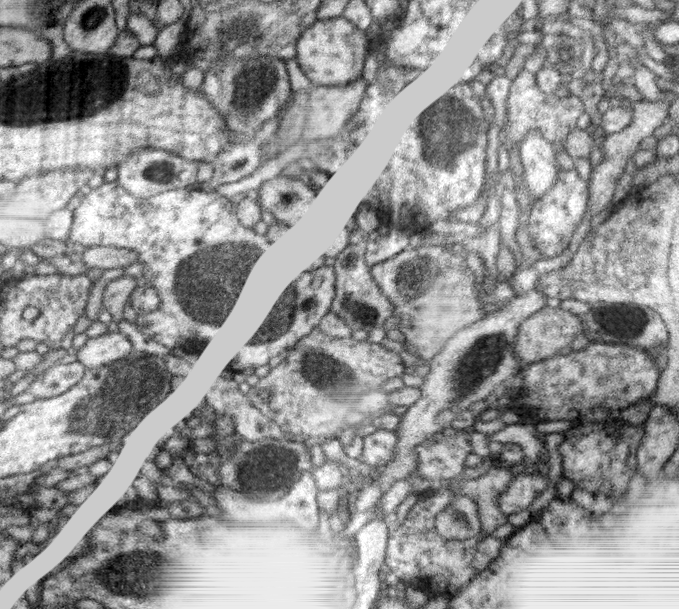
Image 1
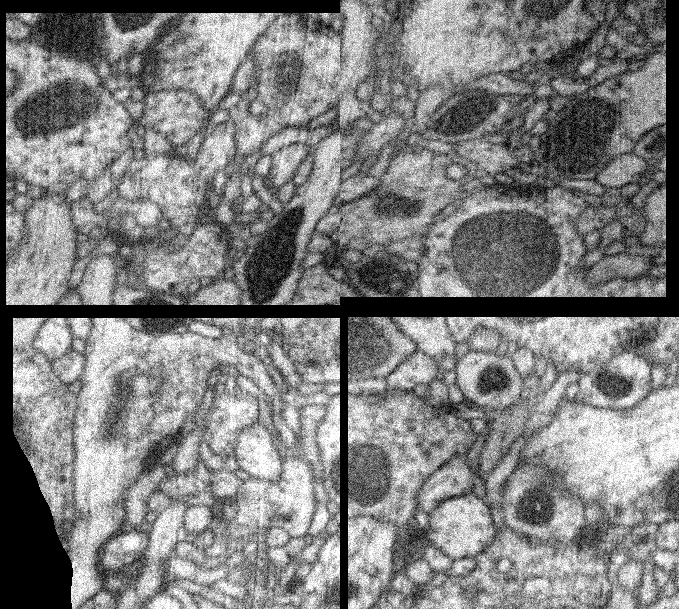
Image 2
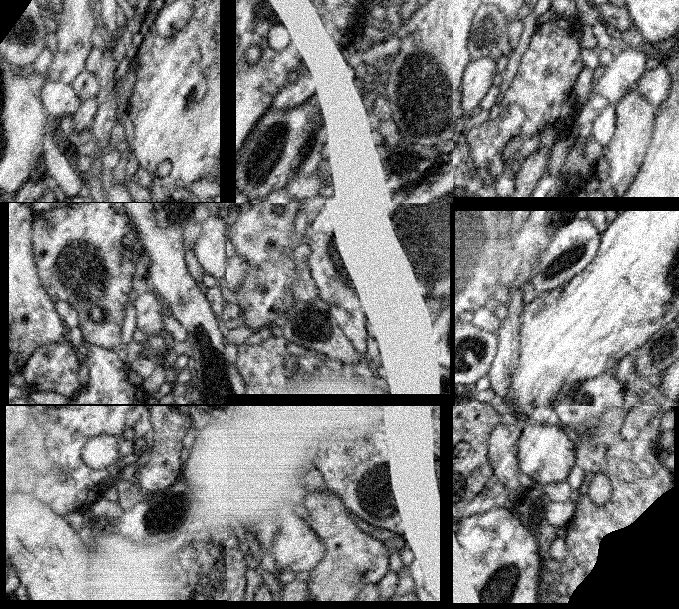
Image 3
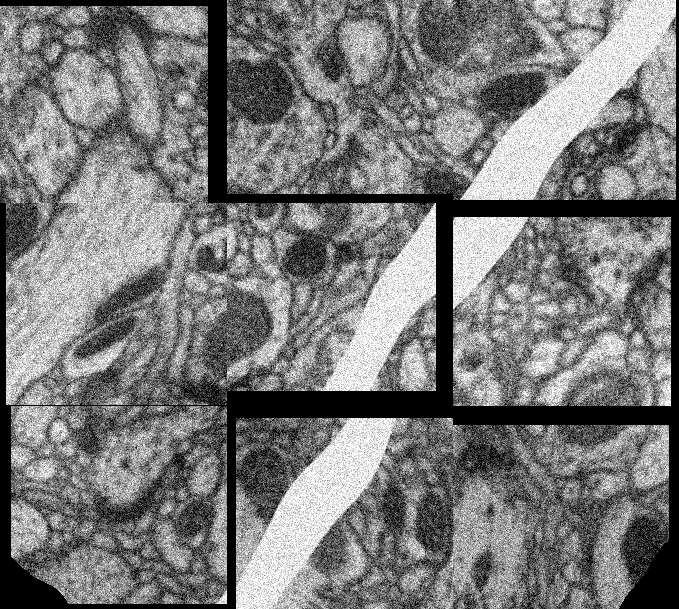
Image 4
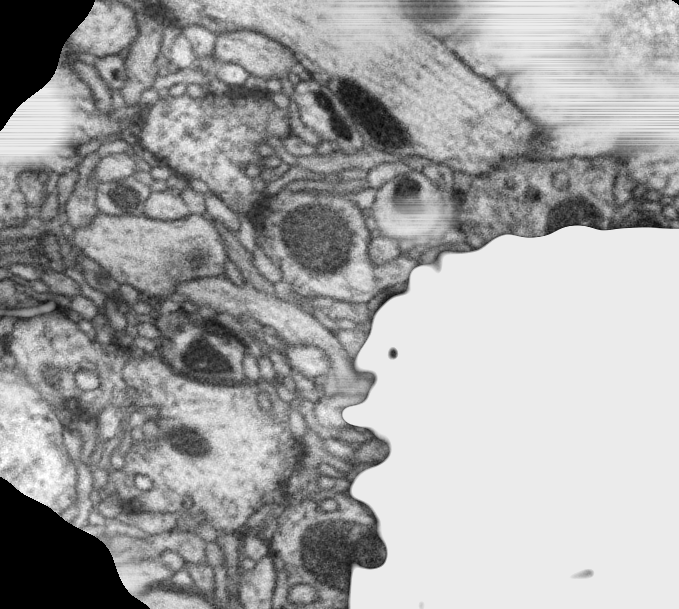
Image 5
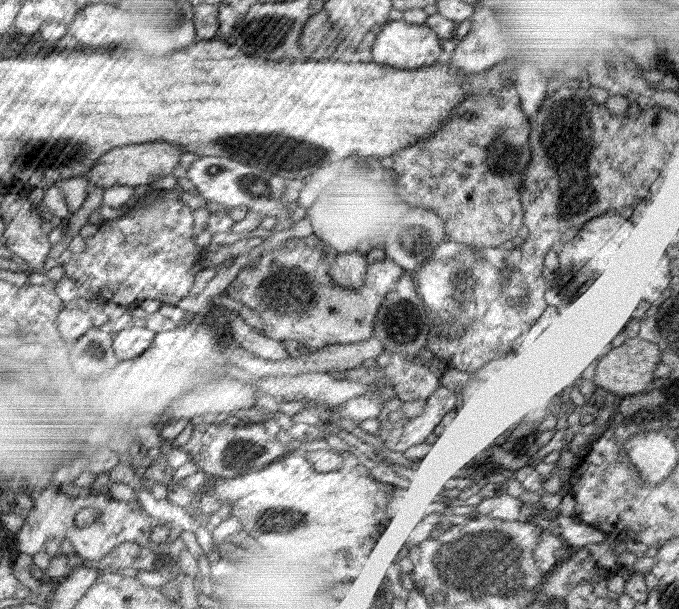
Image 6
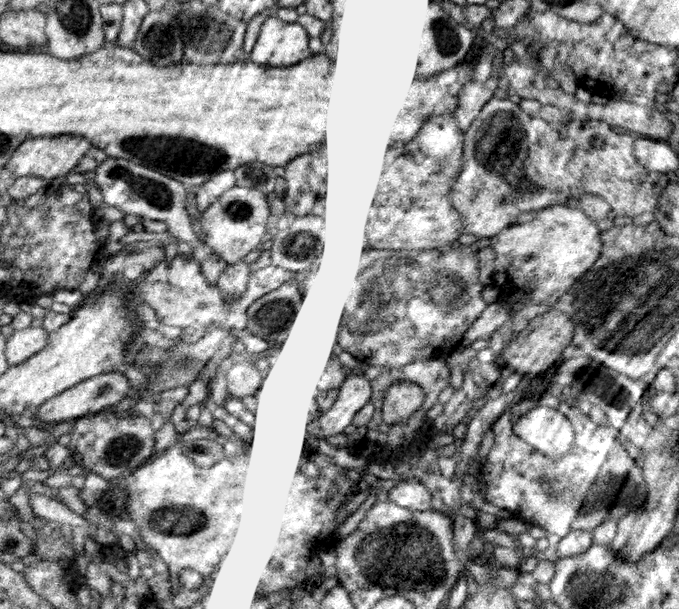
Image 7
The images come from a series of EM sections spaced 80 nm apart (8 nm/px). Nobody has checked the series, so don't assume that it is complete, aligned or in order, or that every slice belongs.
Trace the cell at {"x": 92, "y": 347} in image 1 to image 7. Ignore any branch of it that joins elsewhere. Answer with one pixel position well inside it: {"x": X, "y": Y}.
{"x": 22, "y": 344}

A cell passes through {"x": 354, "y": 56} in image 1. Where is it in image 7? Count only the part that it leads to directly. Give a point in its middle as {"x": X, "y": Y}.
{"x": 276, "y": 44}

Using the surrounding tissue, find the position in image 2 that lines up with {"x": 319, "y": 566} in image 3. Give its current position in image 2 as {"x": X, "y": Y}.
{"x": 256, "y": 478}

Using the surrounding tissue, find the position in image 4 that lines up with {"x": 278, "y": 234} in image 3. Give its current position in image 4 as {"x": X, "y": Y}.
{"x": 318, "y": 346}

